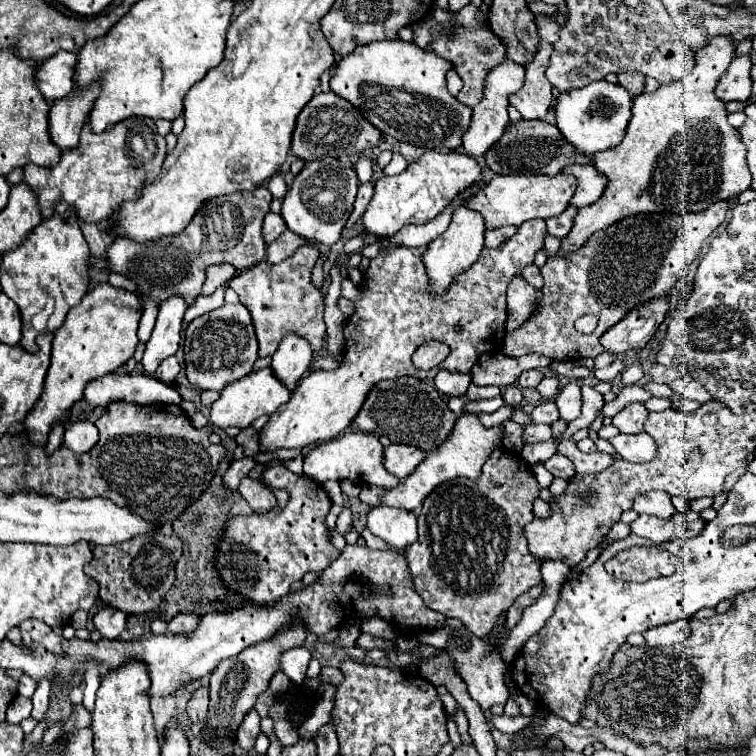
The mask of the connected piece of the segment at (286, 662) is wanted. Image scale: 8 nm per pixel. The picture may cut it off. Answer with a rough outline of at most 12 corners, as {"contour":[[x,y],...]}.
{"contour":[[303,646],[281,656],[281,670],[303,684],[311,652]]}

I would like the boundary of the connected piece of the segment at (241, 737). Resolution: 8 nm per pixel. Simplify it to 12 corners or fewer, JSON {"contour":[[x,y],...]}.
{"contour":[[249,712],[237,730],[237,744],[253,750],[259,732],[259,714]]}

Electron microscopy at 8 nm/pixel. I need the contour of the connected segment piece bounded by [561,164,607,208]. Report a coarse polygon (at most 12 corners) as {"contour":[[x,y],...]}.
{"contour":[[573,164],[561,172],[577,178],[571,204],[593,204],[605,190],[605,176],[587,166]]}

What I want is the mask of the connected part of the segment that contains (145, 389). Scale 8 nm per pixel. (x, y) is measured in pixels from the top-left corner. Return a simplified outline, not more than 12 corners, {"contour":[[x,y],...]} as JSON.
{"contour":[[109,374],[87,384],[85,400],[181,404],[175,388],[145,374]]}

